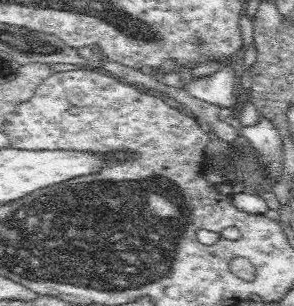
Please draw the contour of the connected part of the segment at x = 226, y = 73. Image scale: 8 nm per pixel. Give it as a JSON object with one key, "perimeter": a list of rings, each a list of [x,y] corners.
{"perimeter":[[[238,63],[225,66],[210,76],[194,78],[185,88],[192,96],[204,100],[206,104],[214,104],[218,108],[230,108],[233,104],[234,87],[239,84]]]}

